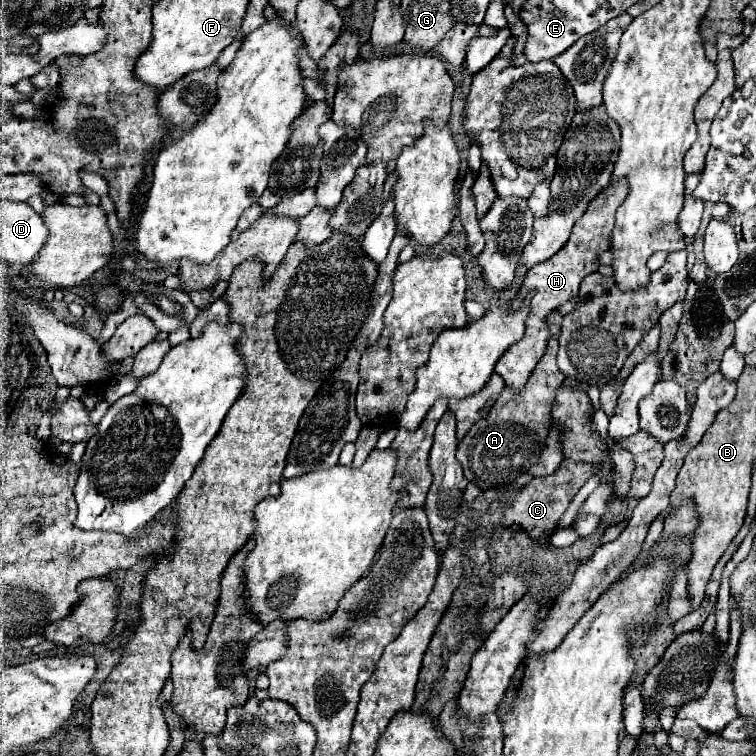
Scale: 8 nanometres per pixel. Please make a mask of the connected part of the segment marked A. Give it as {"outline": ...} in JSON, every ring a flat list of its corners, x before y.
{"outline":[[555,311,549,315,551,339,547,343,547,351,533,369,527,385,521,391,505,387,499,399,489,409,487,417,477,421,467,435,459,441,457,459,465,471,465,477,475,483,481,491,501,489,509,485,513,479,525,473,527,467,535,465,545,449,549,427,551,427,551,409,555,403,555,393,563,385,565,375,557,367,557,337,561,333,561,313]]}

